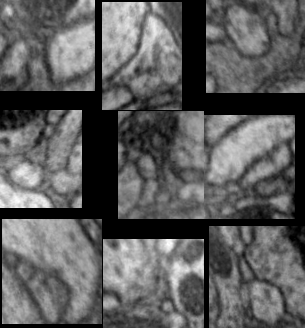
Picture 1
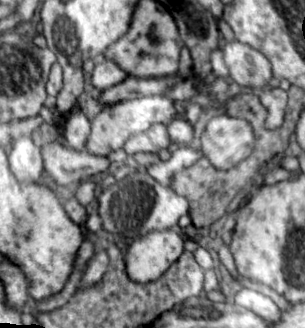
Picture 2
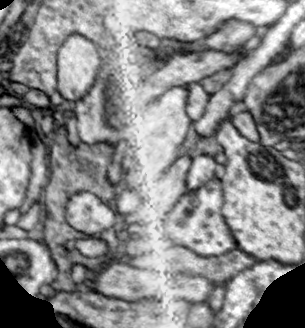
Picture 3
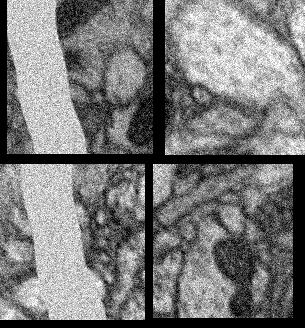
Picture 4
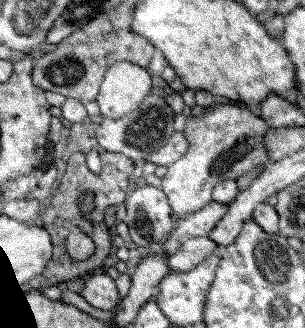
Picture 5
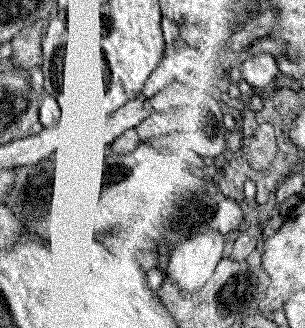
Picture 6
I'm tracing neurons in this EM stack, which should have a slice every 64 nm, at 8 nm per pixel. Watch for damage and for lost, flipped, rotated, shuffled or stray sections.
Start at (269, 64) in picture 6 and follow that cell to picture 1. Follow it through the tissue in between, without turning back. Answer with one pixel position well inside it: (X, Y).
(267, 304)

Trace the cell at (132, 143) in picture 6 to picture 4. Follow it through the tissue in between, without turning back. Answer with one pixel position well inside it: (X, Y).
(183, 186)

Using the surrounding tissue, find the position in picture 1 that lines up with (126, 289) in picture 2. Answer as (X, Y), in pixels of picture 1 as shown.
(49, 84)

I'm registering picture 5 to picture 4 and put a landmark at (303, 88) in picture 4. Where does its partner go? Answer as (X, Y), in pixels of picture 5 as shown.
(297, 88)

